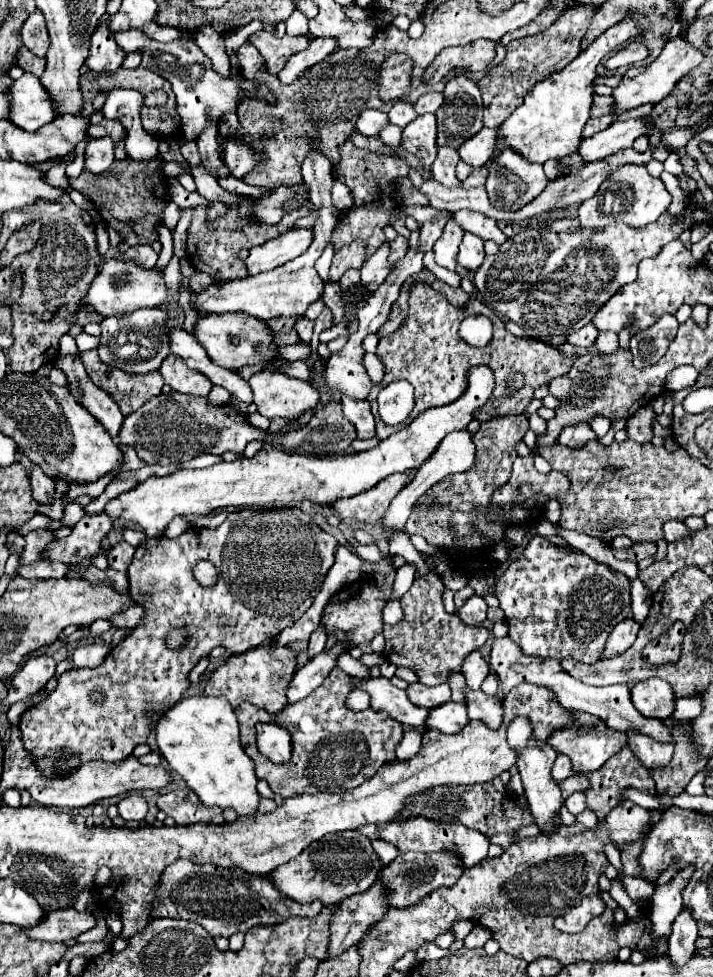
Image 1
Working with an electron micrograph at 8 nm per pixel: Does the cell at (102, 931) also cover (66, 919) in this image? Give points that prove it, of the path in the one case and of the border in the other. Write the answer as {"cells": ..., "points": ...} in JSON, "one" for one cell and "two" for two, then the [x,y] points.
{"cells":"two","points":[[75,939],[82,933],[85,933],[86,931],[89,931],[90,929],[94,928],[96,926],[96,920],[98,916]]}

